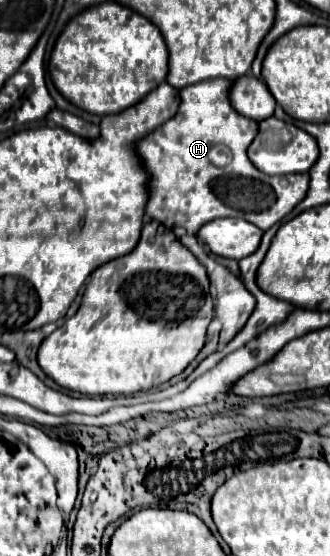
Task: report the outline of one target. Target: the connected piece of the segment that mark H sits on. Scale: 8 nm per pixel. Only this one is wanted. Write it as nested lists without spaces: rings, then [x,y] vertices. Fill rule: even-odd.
[[[215,78],[183,88],[177,114],[137,142],[135,152],[149,174],[151,192],[145,222],[157,220],[169,230],[181,226],[189,234],[197,234],[203,224],[233,216],[267,230],[305,198],[309,174],[271,178],[247,162],[247,146],[255,138],[257,122],[233,110],[229,102],[231,84],[227,78]]]

